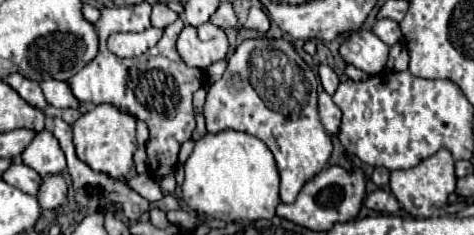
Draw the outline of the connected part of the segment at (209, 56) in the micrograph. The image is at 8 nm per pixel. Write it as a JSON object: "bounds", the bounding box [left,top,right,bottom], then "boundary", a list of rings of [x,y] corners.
{"bounds":[178,22,228,70],"boundary":[[[210,22],[196,28],[186,24],[178,36],[178,52],[188,66],[206,70],[210,64],[226,58],[228,38],[222,28]]]}

